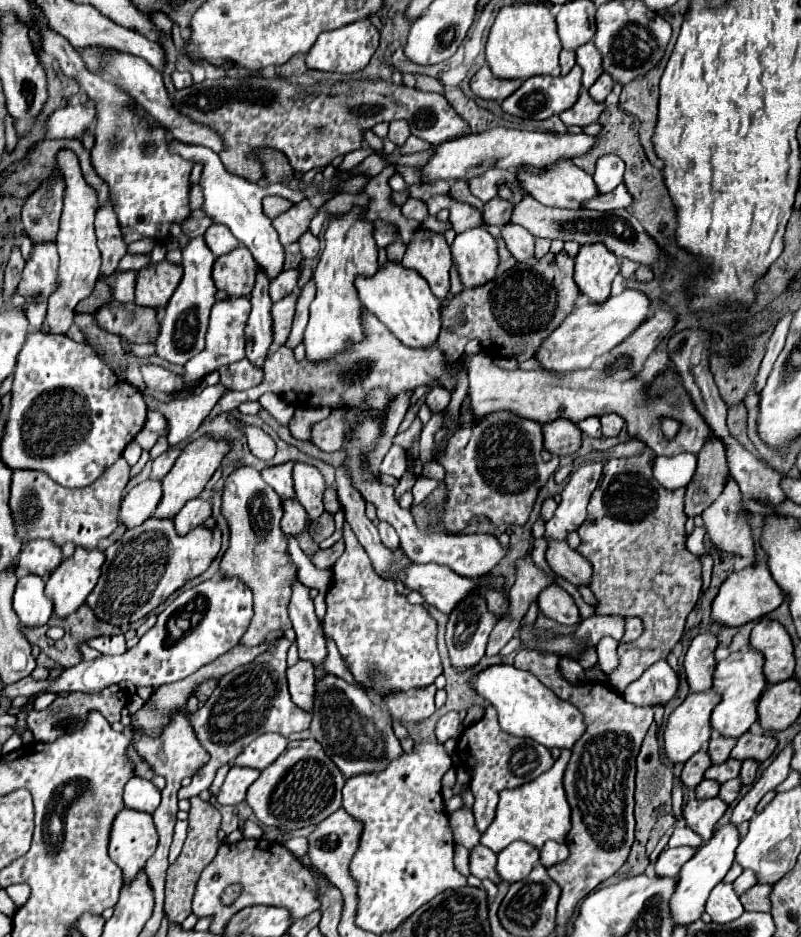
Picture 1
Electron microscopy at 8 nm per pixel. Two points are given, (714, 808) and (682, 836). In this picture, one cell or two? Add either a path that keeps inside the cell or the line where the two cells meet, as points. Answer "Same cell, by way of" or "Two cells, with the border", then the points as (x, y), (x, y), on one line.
Two cells, with the border (683, 823), (688, 828), (691, 828), (694, 832), (696, 832), (696, 834), (699, 834), (703, 838), (703, 843)

